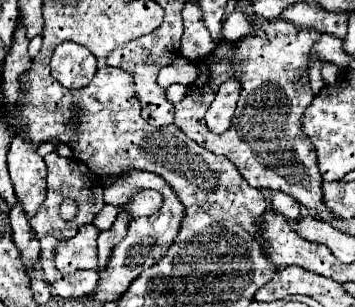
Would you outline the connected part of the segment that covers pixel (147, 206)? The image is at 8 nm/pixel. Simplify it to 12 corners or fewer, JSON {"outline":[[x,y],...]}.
{"outline":[[146,189],[126,205],[132,217],[160,211],[162,195]]}

